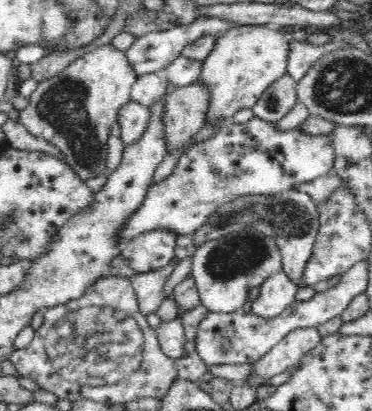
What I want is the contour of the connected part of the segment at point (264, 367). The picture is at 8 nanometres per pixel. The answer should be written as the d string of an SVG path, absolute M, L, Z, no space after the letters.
M305 327L290 331L281 342L266 355L256 361L252 376L244 381L244 384L262 387L263 382L274 376L286 372L300 363L300 358L306 357L306 353L314 351L314 347L320 345L320 336L317 327Z

